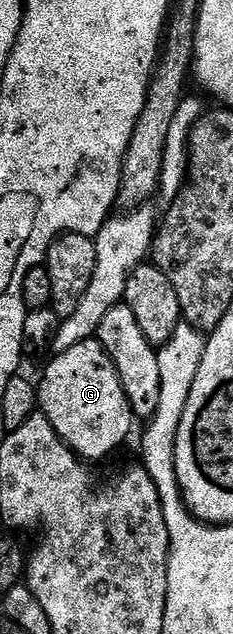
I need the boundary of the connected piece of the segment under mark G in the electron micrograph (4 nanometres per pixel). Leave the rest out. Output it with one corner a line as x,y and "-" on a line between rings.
92,337
68,348
68,352
54,354
51,359
42,374
42,383
39,381
36,386
40,413
79,458
108,457
136,425
108,352
104,352
97,337

